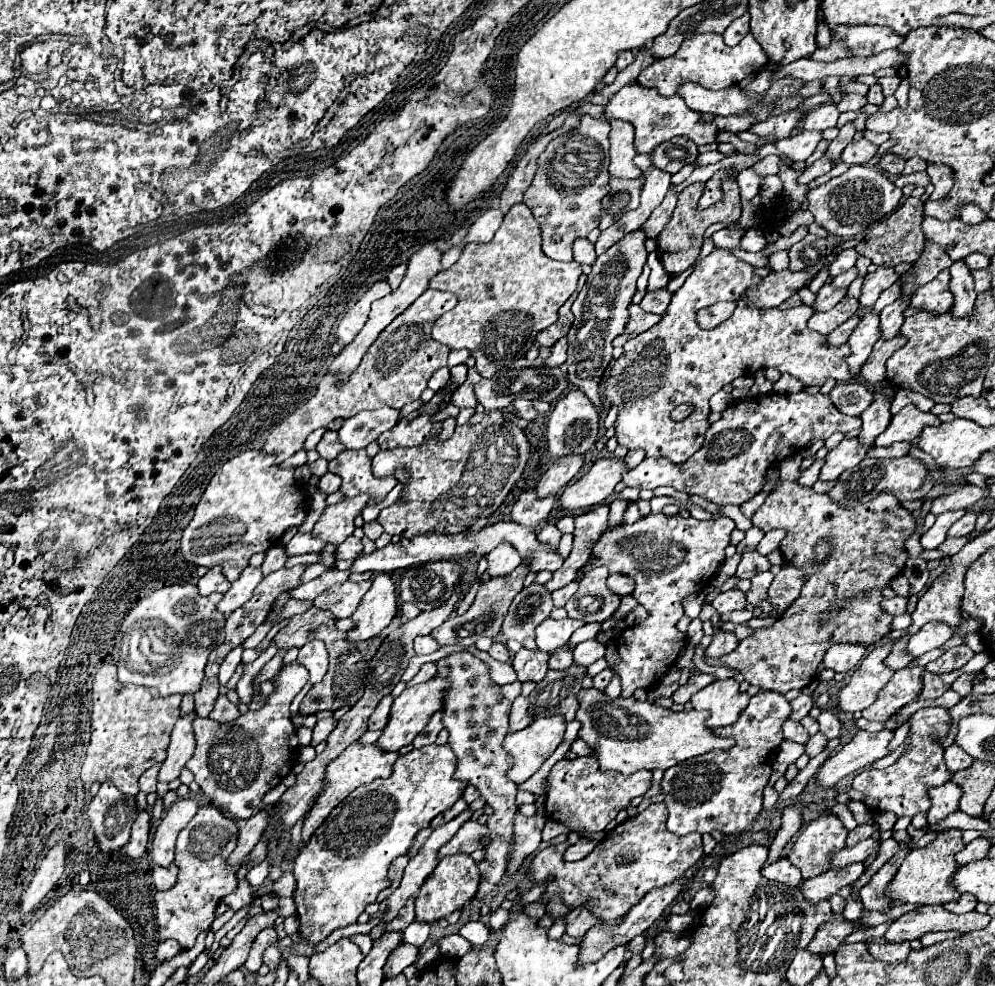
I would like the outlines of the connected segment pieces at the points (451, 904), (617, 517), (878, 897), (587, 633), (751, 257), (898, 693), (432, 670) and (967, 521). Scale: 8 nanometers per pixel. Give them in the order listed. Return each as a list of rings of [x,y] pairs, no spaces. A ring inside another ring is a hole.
[[[450,855],[440,859],[436,873],[432,873],[432,877],[426,879],[426,883],[422,885],[422,889],[418,891],[418,899],[416,899],[416,919],[418,921],[426,921],[426,923],[434,923],[442,917],[448,917],[452,911],[460,909],[466,901],[470,901],[480,885],[480,871],[476,861],[470,855]]]
[[[618,497],[614,501],[610,504],[608,529],[606,529],[606,531],[610,531],[610,529],[616,529],[616,527],[620,527],[620,525],[624,525],[623,512],[627,509],[630,503],[628,500],[625,500],[621,497]]]
[[[886,863],[872,879],[870,883],[860,891],[860,901],[866,911],[878,911],[878,913],[888,913],[892,899],[886,895],[886,887],[890,885],[890,879],[894,879],[896,867]]]
[[[592,623],[592,625],[584,625],[584,627],[580,627],[574,635],[572,635],[572,639],[570,639],[570,645],[578,645],[578,643],[582,643],[584,639],[590,639],[590,637],[596,637],[598,633],[600,633],[600,623]]]
[[[731,249],[731,251],[736,257],[742,259],[753,267],[763,268],[768,264],[768,258],[763,256],[761,252],[749,253],[741,249]]]
[[[906,667],[896,671],[888,687],[884,687],[884,691],[880,693],[880,699],[872,707],[864,709],[864,719],[888,721],[898,709],[914,701],[922,691],[924,671],[924,667]]]
[[[424,663],[424,665],[420,667],[420,671],[416,673],[414,681],[410,681],[410,683],[408,683],[408,687],[410,687],[410,685],[418,685],[418,683],[424,683],[424,681],[432,679],[434,675],[436,675],[436,665],[434,665],[434,663]]]
[[[968,511],[962,519],[958,519],[952,527],[950,527],[950,531],[948,531],[948,537],[966,537],[972,529],[974,529],[974,523],[976,523],[976,517],[978,517],[978,513],[976,511]]]

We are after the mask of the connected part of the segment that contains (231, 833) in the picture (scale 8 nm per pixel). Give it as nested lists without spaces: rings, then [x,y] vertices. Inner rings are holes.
[[[214,805],[200,807],[198,815],[194,815],[192,821],[180,831],[176,843],[176,865],[180,869],[178,883],[170,891],[156,893],[156,920],[160,941],[176,939],[184,949],[190,949],[194,947],[198,933],[212,925],[214,909],[222,897],[236,889],[236,873],[244,863],[250,861],[250,857],[246,857],[236,867],[226,865],[226,859],[236,849],[236,839],[236,823]]]

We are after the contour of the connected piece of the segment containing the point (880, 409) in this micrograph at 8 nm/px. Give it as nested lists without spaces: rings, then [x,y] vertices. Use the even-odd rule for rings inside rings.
[[[882,381],[882,383],[876,383],[872,387],[872,395],[874,395],[874,401],[870,403],[870,407],[860,415],[862,419],[862,431],[860,431],[860,441],[862,443],[874,443],[874,439],[890,425],[890,403],[892,399],[888,395],[884,395],[884,387],[888,383]]]

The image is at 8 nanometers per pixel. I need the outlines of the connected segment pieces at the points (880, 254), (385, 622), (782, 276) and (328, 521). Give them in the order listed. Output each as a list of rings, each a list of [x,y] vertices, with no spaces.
[[[908,197],[896,211],[892,211],[880,223],[870,227],[870,231],[866,233],[864,241],[856,247],[856,251],[860,255],[870,257],[874,265],[896,267],[900,263],[914,263],[924,251],[924,243],[926,243],[926,237],[922,231],[922,207],[924,207],[922,199]]]
[[[378,573],[372,579],[370,591],[362,597],[352,619],[356,621],[356,629],[348,631],[350,641],[370,639],[378,635],[384,627],[390,625],[394,615],[398,613],[398,591],[390,573]]]
[[[788,269],[770,273],[764,277],[764,281],[756,287],[752,287],[746,293],[746,301],[752,307],[778,307],[786,299],[790,299],[794,293],[798,293],[802,287],[808,287],[812,275],[806,271],[792,273]]]
[[[358,495],[358,497],[346,499],[338,505],[326,507],[320,521],[312,529],[312,535],[316,535],[318,539],[326,539],[330,543],[344,541],[348,535],[354,533],[354,529],[356,529],[354,519],[362,513],[362,509],[366,507],[368,501],[370,501],[368,495]]]

